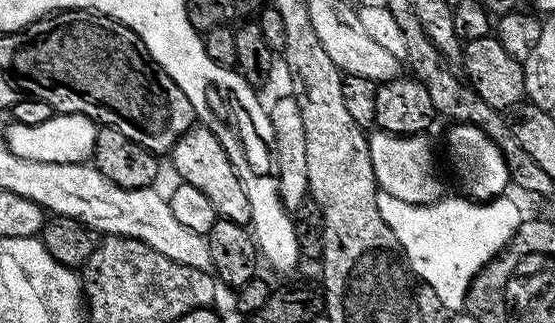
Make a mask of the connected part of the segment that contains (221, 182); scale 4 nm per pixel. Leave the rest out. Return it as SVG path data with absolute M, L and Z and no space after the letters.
M196 125L184 133L171 148L169 158L182 182L193 185L193 189L201 189L201 193L209 197L209 205L213 205L218 218L244 225L250 224L251 202L247 191L229 161L225 149L221 149L221 141L214 135L210 127Z

